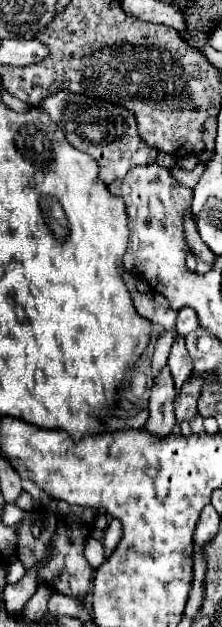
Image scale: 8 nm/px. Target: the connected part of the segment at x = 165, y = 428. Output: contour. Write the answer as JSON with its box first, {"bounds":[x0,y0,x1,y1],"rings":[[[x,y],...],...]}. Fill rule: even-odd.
{"bounds":[143,367,177,437],"rings":[[[163,367],[161,375],[157,377],[153,389],[151,389],[151,399],[149,399],[149,419],[143,427],[149,435],[157,437],[167,437],[171,435],[173,425],[177,423],[175,413],[173,413],[173,399],[175,399],[175,385],[173,377],[169,373],[169,367]]]}

